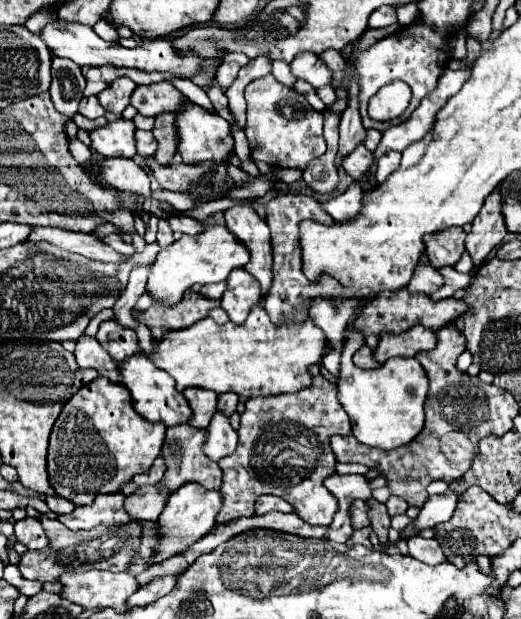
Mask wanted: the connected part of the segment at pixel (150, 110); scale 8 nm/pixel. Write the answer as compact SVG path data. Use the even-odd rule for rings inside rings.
M159 82L151 86L137 86L131 104L143 116L159 116L161 112L177 112L181 100L187 100L171 82Z

